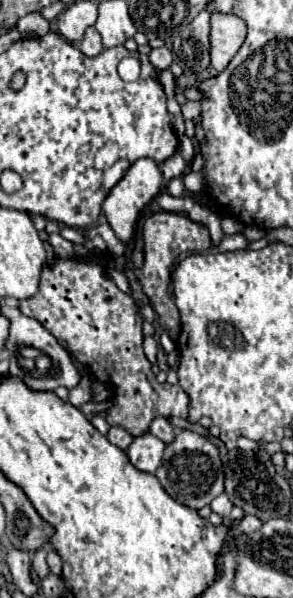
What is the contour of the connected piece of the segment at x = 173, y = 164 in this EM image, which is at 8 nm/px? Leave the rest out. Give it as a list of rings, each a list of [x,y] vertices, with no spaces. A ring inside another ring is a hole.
[[[174,154],[170,160],[166,160],[164,164],[160,164],[160,170],[162,170],[162,176],[164,180],[172,180],[172,178],[178,178],[178,176],[184,176],[186,170],[188,170],[188,162],[180,156],[180,154]]]

